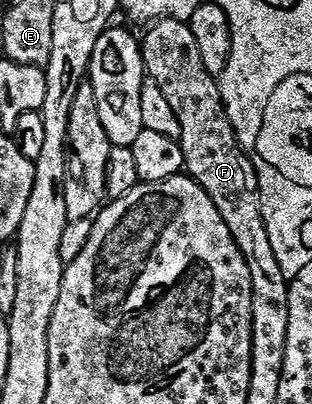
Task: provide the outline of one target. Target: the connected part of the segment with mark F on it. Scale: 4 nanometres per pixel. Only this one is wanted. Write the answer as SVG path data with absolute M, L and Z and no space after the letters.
M178 17L161 18L150 27L147 35L142 35L143 68L146 77L161 88L165 100L169 100L173 112L177 112L177 120L181 124L181 136L177 139L183 150L183 164L186 173L217 204L217 212L221 212L221 220L229 224L229 232L233 232L233 240L237 248L241 248L241 256L245 256L245 264L249 264L249 276L253 280L253 338L287 338L289 336L289 279L281 272L281 264L277 264L277 255L273 253L273 244L269 244L269 232L265 228L259 181L257 172L249 160L249 156L235 135L233 124L227 115L223 103L223 93L219 91L218 81L205 68L201 61L201 51L197 48L197 40L193 40L193 32L186 21L179 22Z

